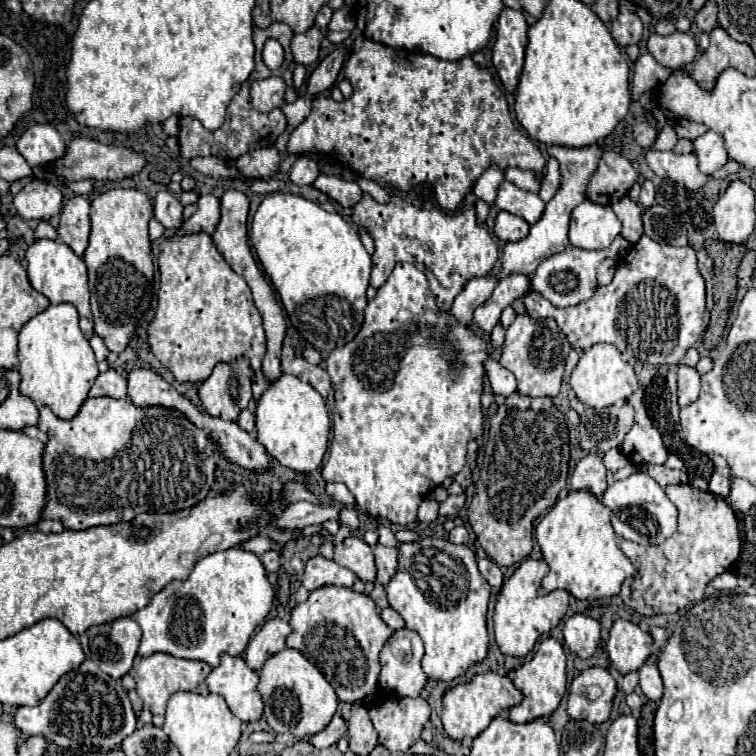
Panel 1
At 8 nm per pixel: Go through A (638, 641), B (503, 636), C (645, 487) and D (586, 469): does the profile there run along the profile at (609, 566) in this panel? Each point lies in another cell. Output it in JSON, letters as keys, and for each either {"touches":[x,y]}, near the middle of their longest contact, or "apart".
{"A":"apart","B":{"touches":[552,590]},"C":{"touches":[610,518]},"D":{"touches":[585,490]}}

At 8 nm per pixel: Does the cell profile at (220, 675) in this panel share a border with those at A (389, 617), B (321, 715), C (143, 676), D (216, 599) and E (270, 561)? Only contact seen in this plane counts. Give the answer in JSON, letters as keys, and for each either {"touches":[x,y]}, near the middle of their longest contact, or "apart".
{"A":"apart","B":{"touches":[261,696]},"C":{"touches":[205,681]},"D":{"touches":[227,654]},"E":"apart"}

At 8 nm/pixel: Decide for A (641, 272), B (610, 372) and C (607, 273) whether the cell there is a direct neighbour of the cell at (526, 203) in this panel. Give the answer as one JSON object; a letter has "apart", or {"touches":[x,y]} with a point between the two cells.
{"A":"apart","B":"apart","C":"apart"}

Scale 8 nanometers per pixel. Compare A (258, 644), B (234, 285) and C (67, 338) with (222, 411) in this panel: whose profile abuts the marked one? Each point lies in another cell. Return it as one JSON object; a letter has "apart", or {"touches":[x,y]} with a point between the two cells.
{"A":"apart","B":{"touches":[228,363]},"C":"apart"}

